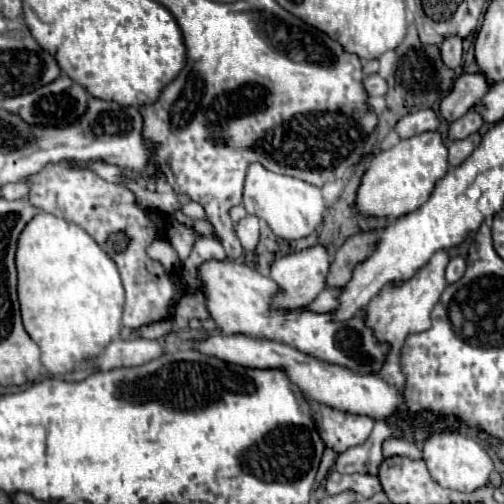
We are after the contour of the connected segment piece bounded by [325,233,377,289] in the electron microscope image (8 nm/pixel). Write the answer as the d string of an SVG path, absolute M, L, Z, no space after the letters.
M359 233L359 235L349 237L337 249L337 253L331 261L331 267L329 267L329 273L327 273L327 279L325 279L327 287L329 289L343 287L349 281L353 267L373 251L375 241L377 241L375 233Z

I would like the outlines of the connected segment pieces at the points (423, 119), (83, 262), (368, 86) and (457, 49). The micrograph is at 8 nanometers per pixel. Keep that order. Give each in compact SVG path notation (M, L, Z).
M423 109L423 111L415 111L415 113L409 113L403 119L399 119L397 125L393 127L393 131L401 139L407 139L407 137L413 137L413 135L419 135L425 131L435 131L439 127L439 123L441 123L441 119L433 109Z
M39 213L23 229L17 245L17 273L19 273L19 303L25 331L41 349L41 363L53 375L65 375L87 363L89 357L103 353L109 341L119 337L121 311L125 293L115 261L97 245L97 241L81 227L53 217L51 213Z
M369 75L369 77L365 77L365 79L363 79L363 87L365 87L365 91L367 91L369 97L385 95L385 91L387 91L387 85L385 85L385 81L383 81L379 75Z
M447 37L441 45L441 59L447 67L457 69L463 57L463 41L459 37Z

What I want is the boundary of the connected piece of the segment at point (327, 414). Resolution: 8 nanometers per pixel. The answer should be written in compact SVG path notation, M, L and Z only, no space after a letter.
M313 401L313 421L325 447L333 449L335 453L343 453L349 447L363 445L373 429L371 417L337 411L317 401Z

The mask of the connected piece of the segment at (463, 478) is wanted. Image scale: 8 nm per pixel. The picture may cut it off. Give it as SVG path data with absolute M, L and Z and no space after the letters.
M433 431L423 445L423 459L427 463L431 477L441 487L449 487L455 491L465 491L465 493L485 485L489 479L489 473L493 471L493 461L483 451L483 447L475 443L473 439L467 439L459 431L441 431L441 433Z

